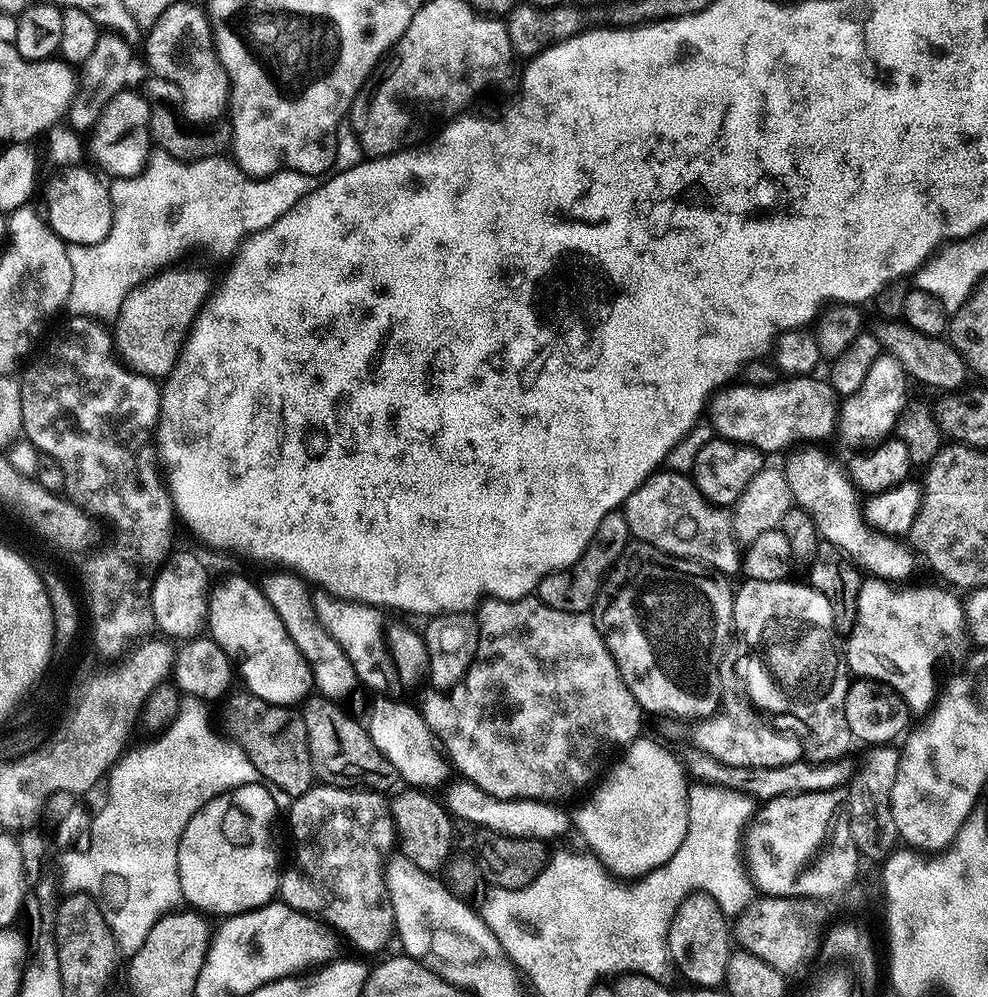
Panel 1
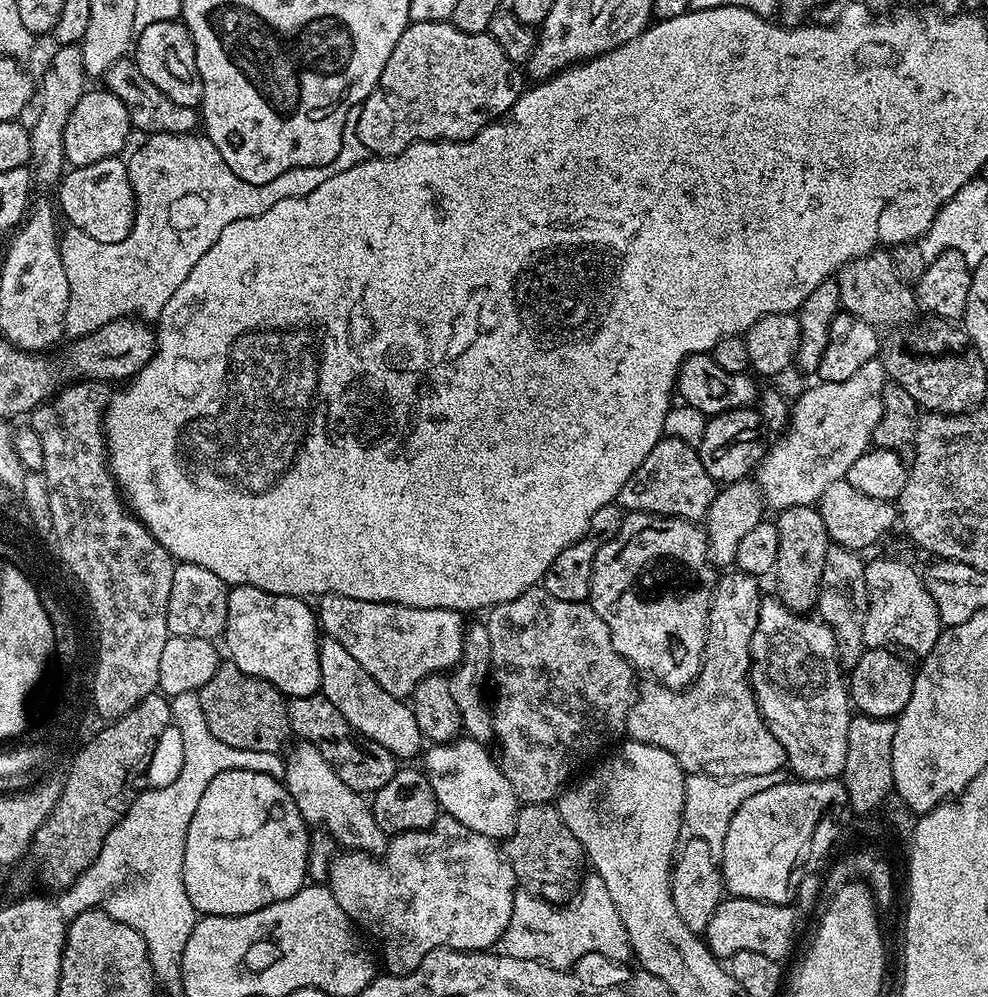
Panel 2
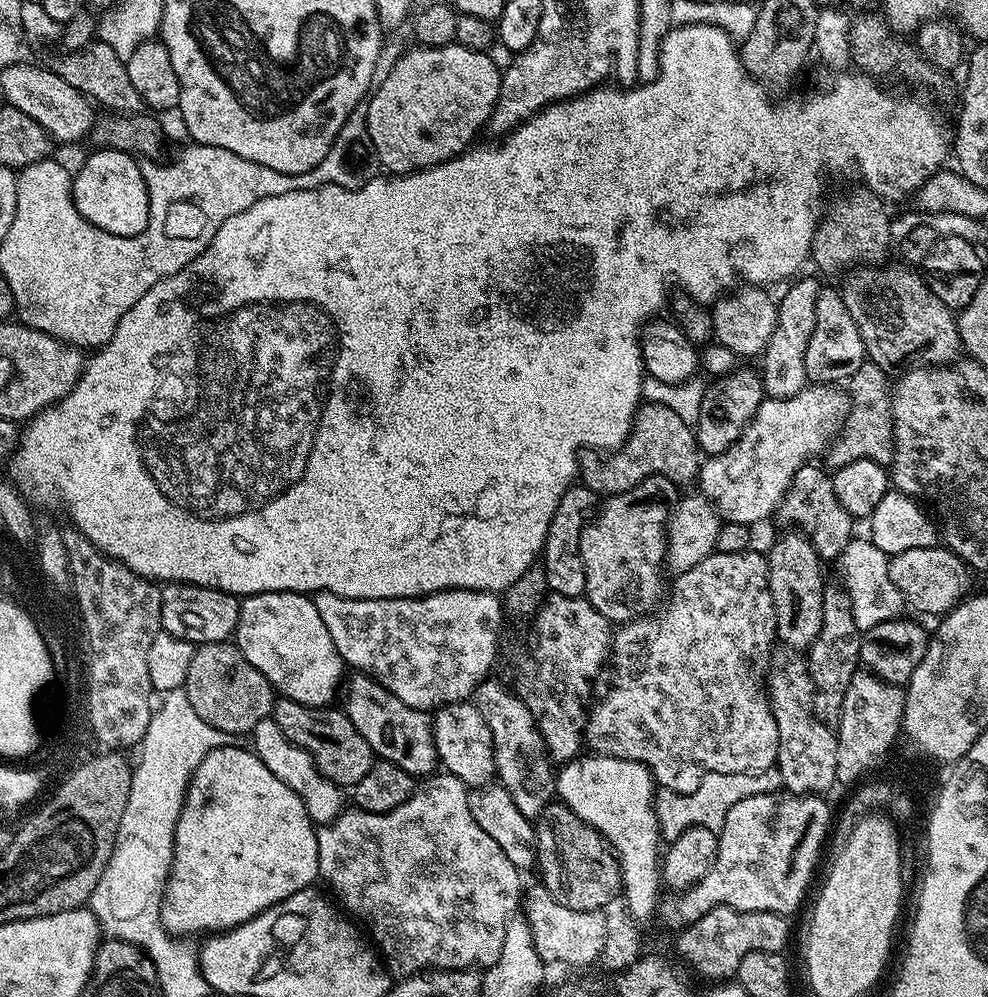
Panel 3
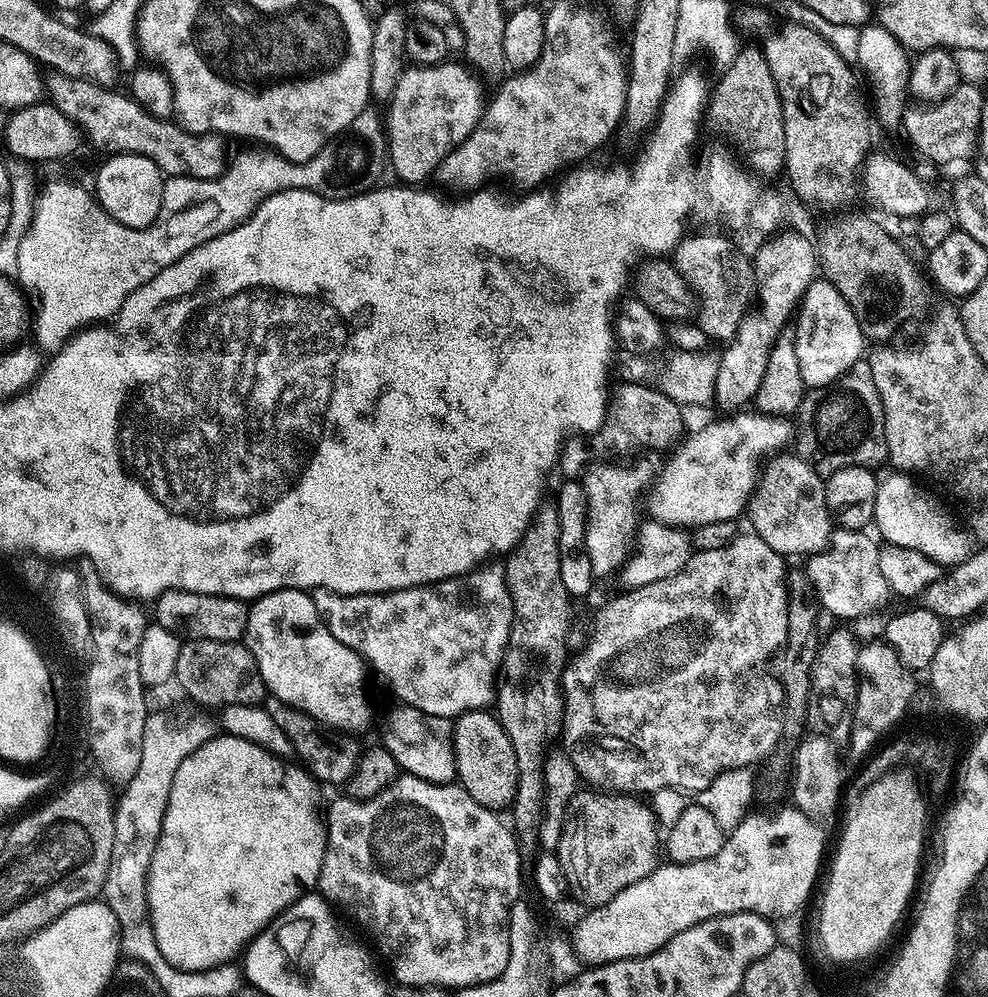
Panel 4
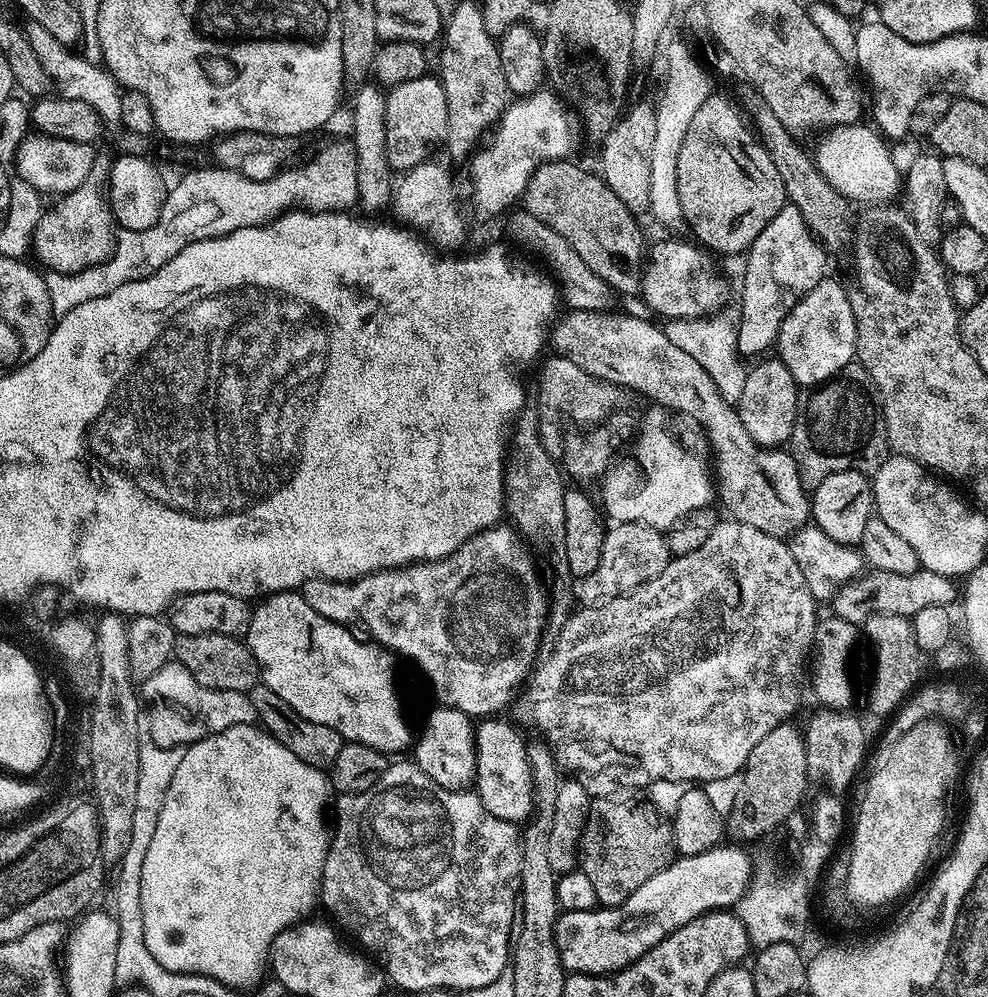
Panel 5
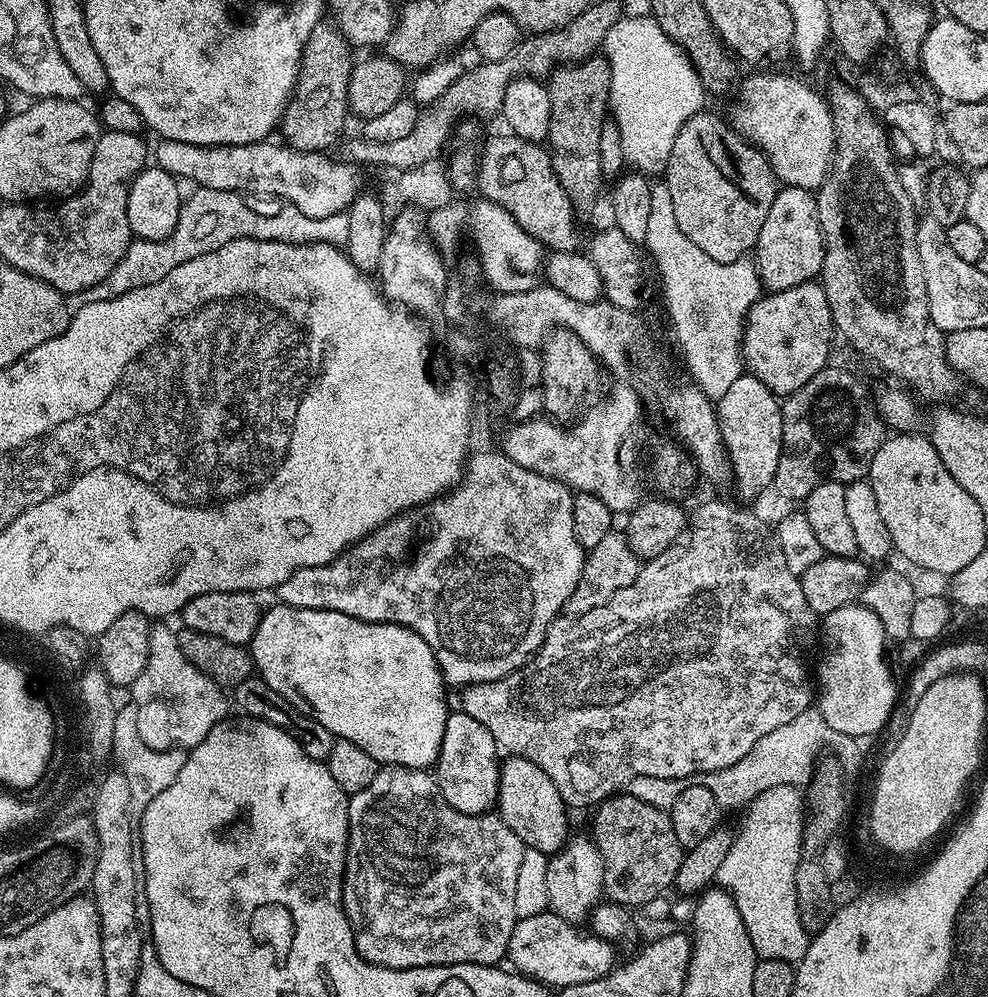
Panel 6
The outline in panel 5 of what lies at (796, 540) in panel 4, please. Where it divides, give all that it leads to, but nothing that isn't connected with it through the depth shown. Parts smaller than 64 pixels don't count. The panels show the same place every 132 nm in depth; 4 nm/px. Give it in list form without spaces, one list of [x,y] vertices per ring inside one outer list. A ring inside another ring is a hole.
[[[605,310],[603,312],[577,312],[569,311],[564,316],[568,321],[568,328],[560,330],[560,344],[568,348],[570,362],[586,374],[590,374],[595,380],[605,380],[607,384],[617,389],[629,388],[640,396],[652,400],[659,407],[665,410],[673,408],[676,412],[685,412],[692,420],[697,420],[704,427],[708,435],[708,444],[712,447],[712,460],[716,463],[716,474],[714,470],[714,492],[718,497],[718,504],[725,508],[727,515],[733,520],[742,522],[746,526],[754,526],[754,530],[762,530],[762,534],[770,534],[781,538],[791,537],[792,533],[803,528],[810,520],[810,496],[805,486],[800,481],[800,475],[796,470],[796,464],[792,461],[791,455],[784,450],[765,450],[754,443],[750,434],[746,434],[746,426],[742,426],[740,416],[736,413],[735,407],[728,404],[722,398],[718,386],[686,354],[670,342],[670,338],[664,333],[663,327],[653,325],[653,321],[632,317],[620,310]]]

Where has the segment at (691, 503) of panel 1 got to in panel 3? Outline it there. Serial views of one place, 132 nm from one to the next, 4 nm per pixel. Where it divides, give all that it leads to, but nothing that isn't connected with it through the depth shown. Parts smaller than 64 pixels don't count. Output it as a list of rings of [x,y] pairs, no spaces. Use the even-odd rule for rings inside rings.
[[[644,402],[636,411],[628,441],[607,457],[608,468],[600,468],[600,476],[596,476],[592,484],[596,484],[597,494],[629,492],[651,476],[665,476],[676,485],[684,486],[699,477],[701,463],[702,453],[693,425],[682,422],[682,418],[666,406]]]

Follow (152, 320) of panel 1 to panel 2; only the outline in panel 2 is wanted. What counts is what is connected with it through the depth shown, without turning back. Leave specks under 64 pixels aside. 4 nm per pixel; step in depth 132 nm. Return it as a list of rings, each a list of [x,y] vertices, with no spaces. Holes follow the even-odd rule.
[[[124,316],[110,322],[90,336],[82,336],[71,341],[72,345],[60,356],[60,376],[64,382],[77,380],[98,380],[101,382],[127,382],[139,374],[142,366],[150,362],[156,353],[156,334],[140,318]]]

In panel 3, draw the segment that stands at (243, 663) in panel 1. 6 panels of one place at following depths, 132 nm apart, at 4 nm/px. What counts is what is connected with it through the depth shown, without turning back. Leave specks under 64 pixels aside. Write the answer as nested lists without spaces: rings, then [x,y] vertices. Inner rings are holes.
[[[259,592],[245,596],[240,600],[240,617],[236,623],[234,643],[246,654],[246,660],[254,670],[258,670],[272,683],[273,689],[283,699],[302,702],[311,708],[326,708],[337,699],[346,676],[346,665],[318,614],[316,601],[311,595],[303,592]]]

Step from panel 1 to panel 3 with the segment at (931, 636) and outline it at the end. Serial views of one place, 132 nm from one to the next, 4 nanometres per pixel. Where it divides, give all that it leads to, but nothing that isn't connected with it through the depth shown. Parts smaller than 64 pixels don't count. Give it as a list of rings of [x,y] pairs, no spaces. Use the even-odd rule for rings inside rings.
[[[854,538],[846,546],[846,550],[842,550],[840,559],[835,561],[834,568],[840,571],[839,583],[848,592],[854,610],[854,622],[860,627],[861,633],[869,632],[871,628],[887,620],[899,620],[905,615],[904,595],[890,578],[889,559],[886,553],[872,544],[871,539]]]

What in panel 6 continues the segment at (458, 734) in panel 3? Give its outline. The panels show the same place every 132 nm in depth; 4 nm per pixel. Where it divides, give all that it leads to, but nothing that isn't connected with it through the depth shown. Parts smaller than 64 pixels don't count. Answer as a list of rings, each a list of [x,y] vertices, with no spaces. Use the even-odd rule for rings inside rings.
[[[508,756],[500,765],[500,789],[496,799],[496,808],[500,821],[514,834],[518,834],[525,849],[551,854],[560,851],[570,839],[568,832],[568,815],[570,809],[565,804],[558,786],[550,782],[550,774],[534,766],[521,756]]]

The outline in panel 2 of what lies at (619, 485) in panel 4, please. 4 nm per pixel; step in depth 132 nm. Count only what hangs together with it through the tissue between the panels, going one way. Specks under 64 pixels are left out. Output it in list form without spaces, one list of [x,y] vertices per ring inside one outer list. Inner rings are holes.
[[[629,512],[622,530],[601,544],[594,558],[588,600],[606,622],[614,650],[628,661],[637,673],[649,672],[653,681],[667,688],[689,688],[700,676],[702,657],[708,642],[708,611],[718,572],[710,563],[708,534],[699,523],[677,516],[655,516],[649,512]]]

